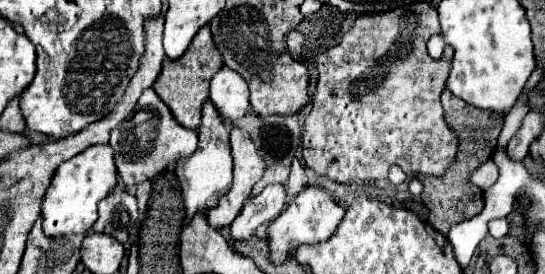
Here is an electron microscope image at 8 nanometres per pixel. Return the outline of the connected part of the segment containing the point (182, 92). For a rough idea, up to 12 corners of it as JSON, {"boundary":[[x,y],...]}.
{"boundary":[[209,26],[179,60],[165,58],[153,88],[175,120],[201,124],[223,58]]}

